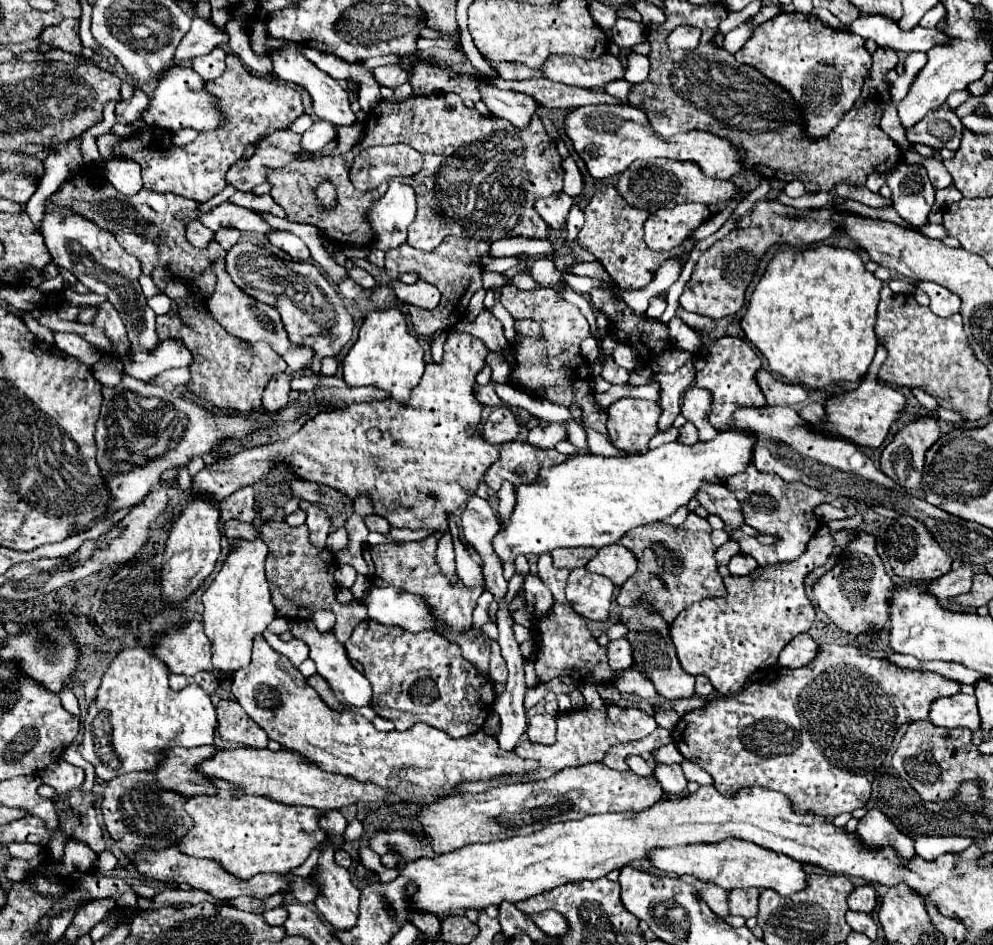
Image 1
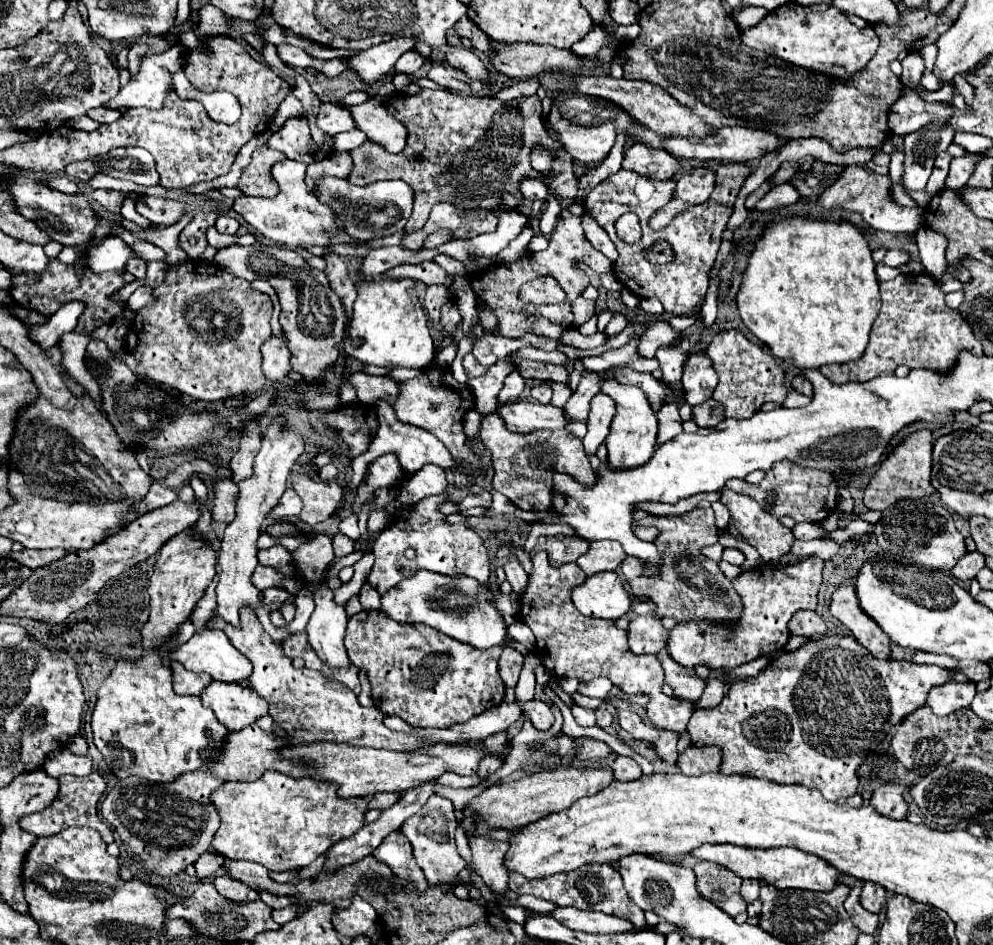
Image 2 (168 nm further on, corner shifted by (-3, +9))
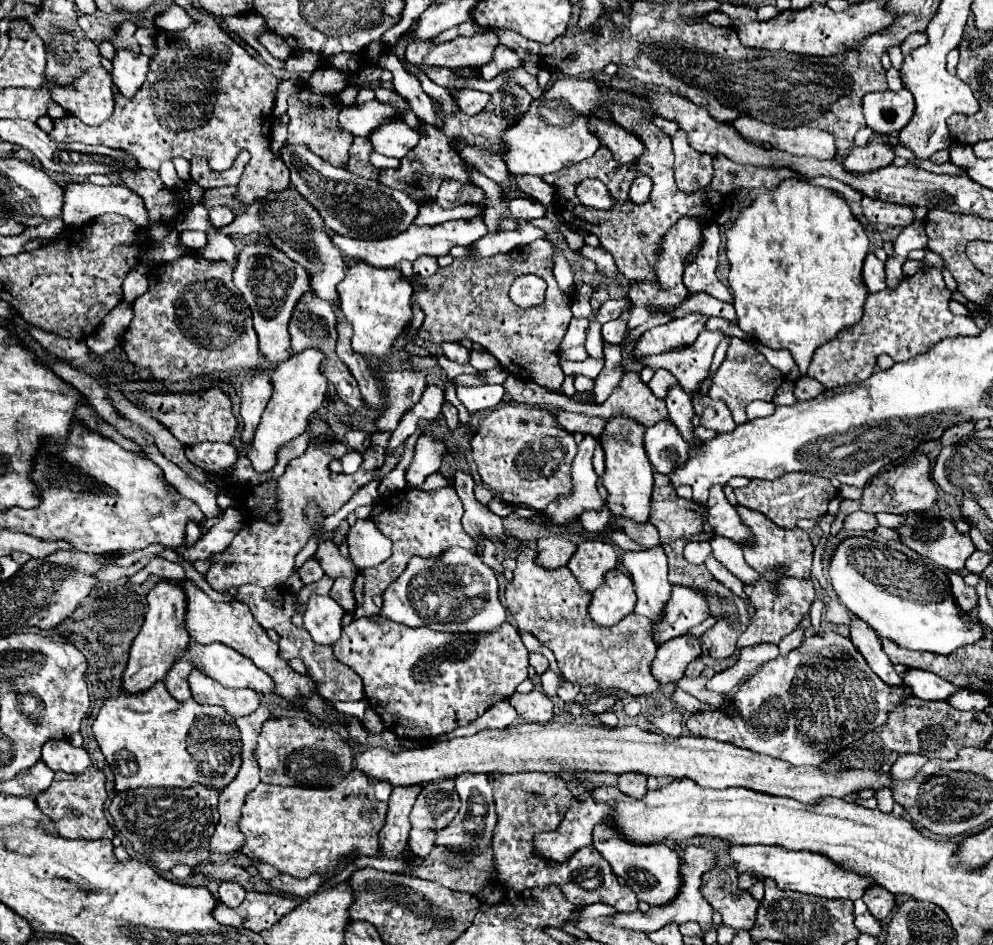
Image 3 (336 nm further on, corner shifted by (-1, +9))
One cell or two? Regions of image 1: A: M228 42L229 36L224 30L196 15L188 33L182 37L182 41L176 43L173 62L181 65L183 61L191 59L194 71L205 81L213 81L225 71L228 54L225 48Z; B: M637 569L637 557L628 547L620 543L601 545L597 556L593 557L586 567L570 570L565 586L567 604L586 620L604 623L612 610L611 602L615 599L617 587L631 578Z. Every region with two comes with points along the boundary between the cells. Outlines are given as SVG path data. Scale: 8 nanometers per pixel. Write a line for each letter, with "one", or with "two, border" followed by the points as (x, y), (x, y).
A: two, border (224, 48), (216, 46), (192, 60)
B: two, border (585, 568), (606, 576), (616, 587)

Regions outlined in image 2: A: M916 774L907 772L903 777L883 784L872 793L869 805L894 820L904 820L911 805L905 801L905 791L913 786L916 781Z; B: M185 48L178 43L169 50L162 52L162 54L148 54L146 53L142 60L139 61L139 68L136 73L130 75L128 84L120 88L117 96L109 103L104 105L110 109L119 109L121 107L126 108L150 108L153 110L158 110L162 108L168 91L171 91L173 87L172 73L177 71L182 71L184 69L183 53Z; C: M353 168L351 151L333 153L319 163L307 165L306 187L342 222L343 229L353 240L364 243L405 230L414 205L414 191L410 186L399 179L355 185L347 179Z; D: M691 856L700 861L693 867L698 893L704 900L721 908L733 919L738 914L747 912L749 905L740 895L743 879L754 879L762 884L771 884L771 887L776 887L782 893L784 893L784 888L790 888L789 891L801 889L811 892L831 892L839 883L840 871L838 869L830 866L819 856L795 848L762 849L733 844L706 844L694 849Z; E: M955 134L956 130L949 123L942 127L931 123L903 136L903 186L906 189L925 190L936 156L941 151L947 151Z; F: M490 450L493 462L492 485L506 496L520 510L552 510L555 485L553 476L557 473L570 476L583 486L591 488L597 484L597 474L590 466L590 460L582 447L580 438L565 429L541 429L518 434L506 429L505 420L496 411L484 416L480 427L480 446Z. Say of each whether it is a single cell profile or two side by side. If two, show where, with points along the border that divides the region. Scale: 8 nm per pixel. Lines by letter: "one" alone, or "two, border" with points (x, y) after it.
A: one
B: one
C: two, border (346, 179), (321, 174), (314, 180), (312, 192)
D: two, border (700, 861), (706, 860), (720, 863), (742, 879)
E: one
F: one

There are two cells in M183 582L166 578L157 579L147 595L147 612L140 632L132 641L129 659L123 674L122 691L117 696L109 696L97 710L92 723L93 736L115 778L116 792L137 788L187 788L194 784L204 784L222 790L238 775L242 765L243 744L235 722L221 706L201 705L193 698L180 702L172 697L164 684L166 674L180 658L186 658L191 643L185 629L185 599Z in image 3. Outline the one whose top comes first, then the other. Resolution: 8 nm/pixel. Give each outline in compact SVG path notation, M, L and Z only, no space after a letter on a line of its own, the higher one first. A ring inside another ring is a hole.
M160 578L148 591L147 612L140 632L132 641L128 663L123 674L123 692L134 694L145 692L156 682L164 681L166 674L177 660L187 657L191 637L188 630L185 629L185 611L188 599L185 599L182 584L183 582Z
M164 681L156 682L154 686L145 690L145 692L139 693L128 693L120 691L117 693L117 696L109 696L102 703L102 706L96 712L97 716L94 718L92 723L92 732L93 736L96 739L96 743L100 748L100 751L106 757L106 762L111 768L111 772L113 772L113 776L115 778L115 789L116 792L127 791L130 789L137 788L158 788L158 787L166 787L166 788L187 788L192 787L194 784L204 784L205 786L211 786L217 788L217 790L222 790L226 787L227 784L232 783L232 779L238 775L240 766L242 765L242 756L243 756L243 744L241 742L240 732L238 726L235 722L235 718L232 718L229 714L226 713L226 710L221 706L216 705L201 705L198 702L194 701L193 698L189 698L189 700L185 700L185 702L180 702L172 697L166 686Z

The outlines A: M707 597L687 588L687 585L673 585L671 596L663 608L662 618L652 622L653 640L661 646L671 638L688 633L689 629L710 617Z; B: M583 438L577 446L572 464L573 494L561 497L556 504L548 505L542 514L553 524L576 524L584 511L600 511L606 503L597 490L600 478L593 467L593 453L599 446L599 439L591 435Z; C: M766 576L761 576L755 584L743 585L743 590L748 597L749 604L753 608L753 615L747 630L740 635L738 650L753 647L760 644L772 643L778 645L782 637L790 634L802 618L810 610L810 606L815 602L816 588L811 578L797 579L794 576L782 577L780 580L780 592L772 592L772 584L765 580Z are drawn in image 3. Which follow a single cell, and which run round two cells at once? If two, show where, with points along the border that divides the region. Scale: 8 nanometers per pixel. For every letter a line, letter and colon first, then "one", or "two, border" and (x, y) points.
A: one
B: one
C: one

